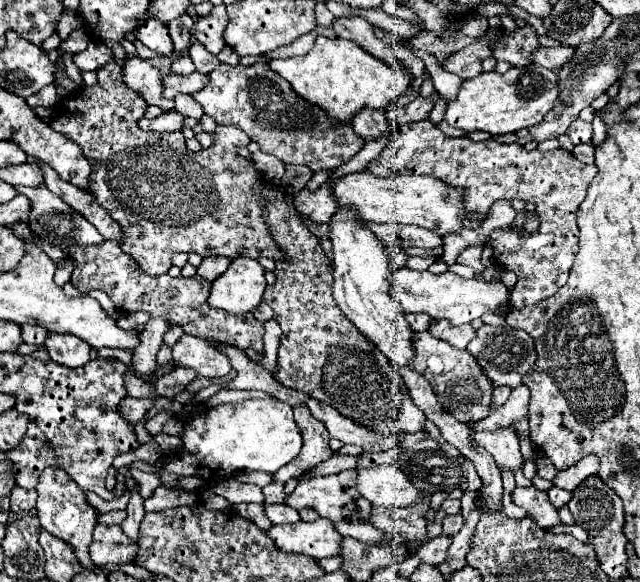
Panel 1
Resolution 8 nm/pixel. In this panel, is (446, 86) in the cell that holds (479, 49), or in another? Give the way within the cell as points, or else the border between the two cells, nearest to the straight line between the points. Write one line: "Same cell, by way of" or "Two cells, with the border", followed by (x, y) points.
Two cells, with the border (443, 66), (443, 68), (447, 72), (456, 74), (464, 80)

